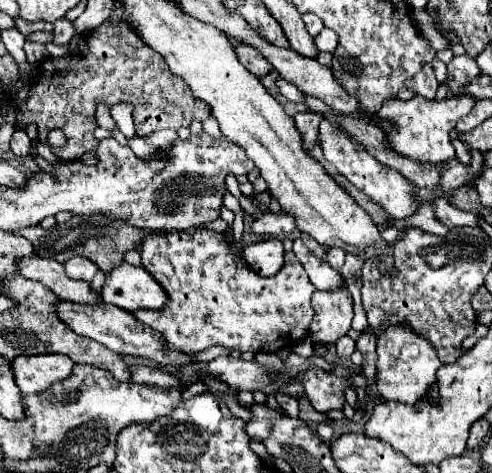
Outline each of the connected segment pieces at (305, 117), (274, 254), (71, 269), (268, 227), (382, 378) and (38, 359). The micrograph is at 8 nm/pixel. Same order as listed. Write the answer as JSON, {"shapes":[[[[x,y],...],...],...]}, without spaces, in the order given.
{"shapes":[[[[302,112],[294,116],[296,128],[302,136],[302,148],[308,152],[314,144],[318,144],[318,124],[320,124],[322,116],[318,118],[316,112]]],[[[278,238],[264,240],[244,248],[244,258],[250,268],[260,276],[274,276],[284,262],[284,248]]],[[[84,256],[70,258],[64,264],[64,268],[66,268],[66,274],[70,278],[74,278],[74,280],[86,280],[86,282],[90,282],[94,278],[94,274],[98,272],[98,266],[92,260],[86,260]]],[[[266,212],[262,218],[254,220],[252,224],[252,232],[262,236],[288,236],[292,230],[296,228],[294,224],[294,218],[290,218],[286,212],[280,212],[280,214],[272,214],[272,212]]],[[[394,326],[384,330],[378,336],[378,392],[386,400],[398,400],[404,404],[416,404],[418,400],[426,400],[430,392],[434,392],[436,370],[442,366],[430,342],[418,334],[412,334],[404,326]]],[[[62,354],[18,356],[12,360],[16,384],[22,394],[38,394],[50,390],[56,382],[72,376],[74,362]]]]}

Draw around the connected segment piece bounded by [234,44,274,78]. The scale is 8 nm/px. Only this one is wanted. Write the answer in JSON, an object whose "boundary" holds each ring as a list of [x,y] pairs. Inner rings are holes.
{"boundary":[[[236,44],[236,54],[240,58],[240,62],[252,72],[256,74],[258,78],[264,78],[268,72],[274,70],[274,66],[256,50],[256,48],[250,48],[248,44]]]}

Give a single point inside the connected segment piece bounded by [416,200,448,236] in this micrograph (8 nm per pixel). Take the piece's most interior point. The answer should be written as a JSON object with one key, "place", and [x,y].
{"place":[426,219]}

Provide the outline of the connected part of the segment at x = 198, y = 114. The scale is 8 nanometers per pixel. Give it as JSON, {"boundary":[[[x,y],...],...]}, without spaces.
{"boundary":[[[110,20],[86,36],[84,54],[46,58],[40,64],[26,102],[16,104],[16,128],[26,128],[34,122],[42,144],[46,144],[50,130],[60,128],[68,142],[64,148],[52,148],[52,154],[62,160],[76,160],[98,146],[98,138],[94,136],[94,130],[98,128],[96,106],[114,106],[118,102],[134,106],[132,118],[136,136],[140,138],[164,128],[190,128],[192,120],[204,122],[212,114],[210,106],[194,98],[190,88],[168,70],[162,56],[148,48],[134,30],[130,30],[122,20],[118,20],[118,24]]]}

